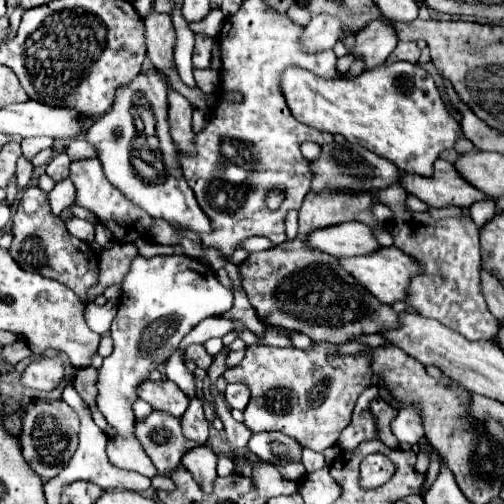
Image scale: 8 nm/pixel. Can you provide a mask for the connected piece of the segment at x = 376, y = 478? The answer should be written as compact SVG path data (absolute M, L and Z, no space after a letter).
M371 454L361 462L359 484L365 490L373 490L383 486L395 474L395 464L383 454Z

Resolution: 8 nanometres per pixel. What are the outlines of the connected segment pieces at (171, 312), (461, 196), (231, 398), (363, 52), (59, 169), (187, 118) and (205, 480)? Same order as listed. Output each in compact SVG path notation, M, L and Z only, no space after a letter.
M137 254L133 258L131 268L127 276L123 278L123 294L119 298L117 314L111 322L111 338L115 340L115 350L111 356L103 360L103 366L99 368L99 382L97 382L97 388L99 388L97 406L103 412L109 426L113 426L113 430L117 432L117 436L109 438L107 442L107 456L113 466L123 470L135 470L147 477L157 475L157 468L153 466L153 462L149 460L149 456L145 454L145 450L141 448L141 444L137 442L133 434L135 414L131 410L131 404L133 400L137 400L137 384L147 380L149 372L153 368L159 368L179 348L181 338L189 334L201 320L211 316L223 316L231 306L233 306L233 292L225 290L225 286L217 280L215 270L197 258L191 258L185 254L151 256L151 258L143 258L141 254Z
M437 160L435 164L435 176L423 178L423 176L413 176L405 174L401 180L403 188L417 196L421 202L425 202L429 208L445 208L445 206L459 206L459 208L469 208L475 202L481 200L493 200L485 196L481 190L471 186L451 162Z
M227 384L227 390L225 390L225 400L229 404L229 408L235 408L235 410L245 410L247 402L251 398L251 392L245 384Z
M375 20L373 24L357 32L357 40L349 54L361 58L365 70L369 70L381 66L389 58L395 46L397 46L397 36L389 28L389 24L381 24L379 20Z
M57 154L57 156L47 164L45 174L47 174L49 178L53 178L55 182L61 182L61 180L65 180L65 178L69 176L69 164L71 164L71 160L69 160L67 154Z
M167 84L167 88L169 88L169 94L167 94L169 134L177 144L177 148L185 148L185 152L193 152L193 140L195 140L195 134L191 132L193 106L185 96L173 90L171 84Z
M199 446L189 450L183 458L181 458L181 466L187 468L195 480L209 492L209 488L213 486L213 480L217 478L215 466L217 466L217 454L207 448L207 446Z

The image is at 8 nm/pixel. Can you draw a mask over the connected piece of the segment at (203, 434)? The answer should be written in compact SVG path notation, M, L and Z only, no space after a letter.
M191 398L187 412L181 416L181 422L183 422L183 432L187 438L197 442L205 442L209 438L209 422L203 414L201 398Z

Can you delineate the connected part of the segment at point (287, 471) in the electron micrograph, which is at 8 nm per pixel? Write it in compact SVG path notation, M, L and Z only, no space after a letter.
M293 460L293 462L287 462L287 464L277 464L277 470L279 474L285 478L285 480L293 480L293 482L299 482L303 478L303 466L301 466L301 460Z

